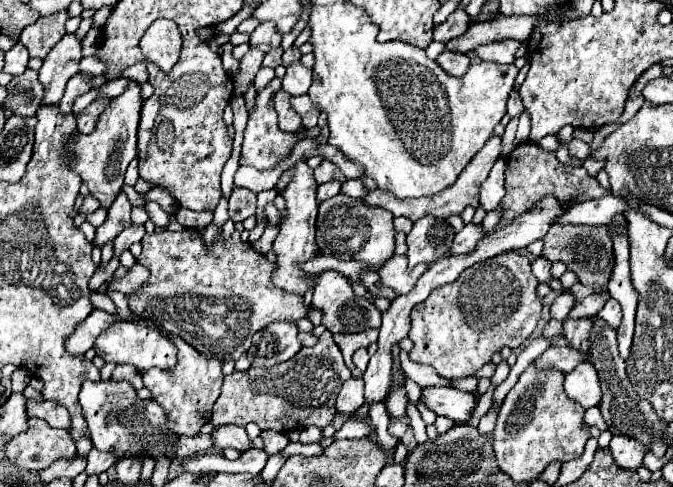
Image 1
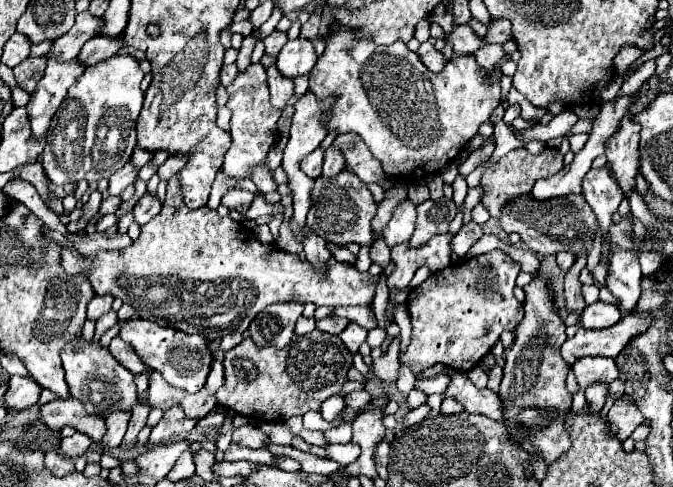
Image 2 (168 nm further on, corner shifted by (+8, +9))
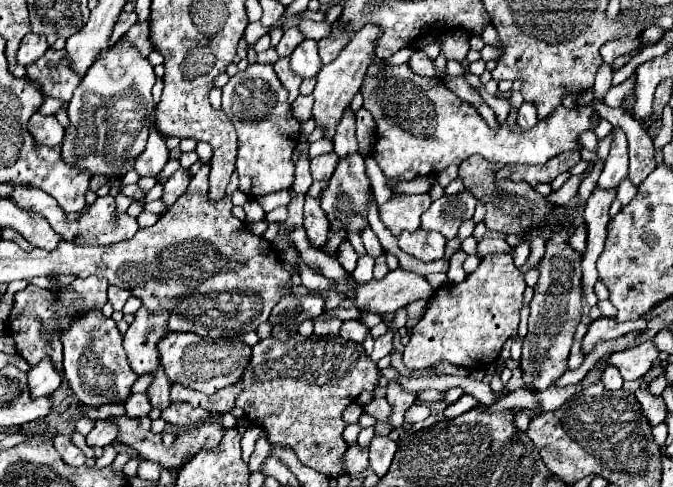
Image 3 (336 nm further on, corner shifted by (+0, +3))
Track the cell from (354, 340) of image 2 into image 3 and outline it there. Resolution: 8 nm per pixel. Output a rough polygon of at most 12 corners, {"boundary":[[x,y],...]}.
{"boundary":[[344,321],[340,337],[364,343],[368,327],[360,321]]}

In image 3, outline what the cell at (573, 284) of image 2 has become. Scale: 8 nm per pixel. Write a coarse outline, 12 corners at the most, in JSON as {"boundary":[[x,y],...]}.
{"boundary":[[596,187],[584,209],[588,225],[582,289],[598,303],[596,261],[604,249],[608,209],[616,197]]}

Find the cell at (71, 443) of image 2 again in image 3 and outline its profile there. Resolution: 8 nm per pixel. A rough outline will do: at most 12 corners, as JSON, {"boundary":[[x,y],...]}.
{"boundary":[[98,419],[86,435],[90,447],[106,447],[114,443],[118,425]]}

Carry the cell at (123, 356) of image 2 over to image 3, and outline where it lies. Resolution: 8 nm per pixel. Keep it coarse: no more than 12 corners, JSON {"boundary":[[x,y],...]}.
{"boundary":[[140,307],[124,335],[128,363],[138,375],[160,363],[170,311]]}

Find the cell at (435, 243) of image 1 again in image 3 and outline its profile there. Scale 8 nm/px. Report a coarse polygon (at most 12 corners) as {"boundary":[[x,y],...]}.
{"boundary":[[470,191],[442,195],[424,211],[422,229],[454,239],[474,215]]}

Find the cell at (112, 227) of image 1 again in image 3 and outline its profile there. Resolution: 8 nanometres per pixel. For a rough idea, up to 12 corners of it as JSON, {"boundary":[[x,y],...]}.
{"boundary":[[150,127],[146,149],[136,155],[140,177],[158,175],[170,159],[164,135]]}

